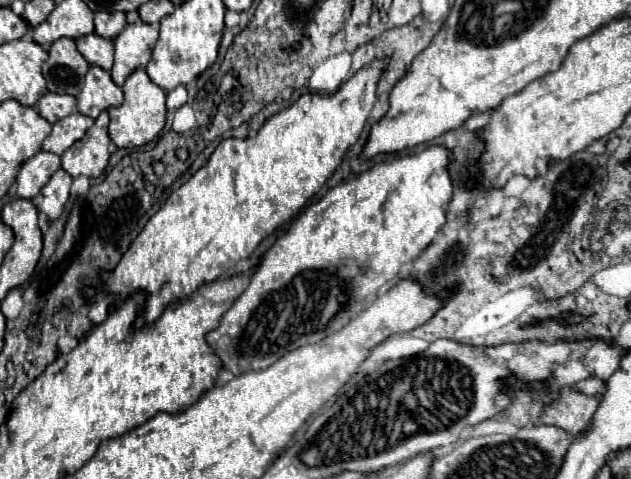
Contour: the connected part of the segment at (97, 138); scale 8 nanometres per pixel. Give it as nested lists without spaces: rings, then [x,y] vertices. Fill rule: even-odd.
[[[102,111],[86,137],[62,155],[62,169],[72,177],[100,177],[110,159],[108,145],[108,113]]]

